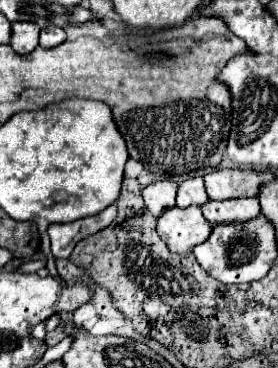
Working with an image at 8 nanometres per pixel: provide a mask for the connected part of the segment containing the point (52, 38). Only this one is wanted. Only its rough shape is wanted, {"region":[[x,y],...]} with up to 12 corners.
{"region":[[60,27],[40,31],[40,47],[60,45],[66,31]]}

